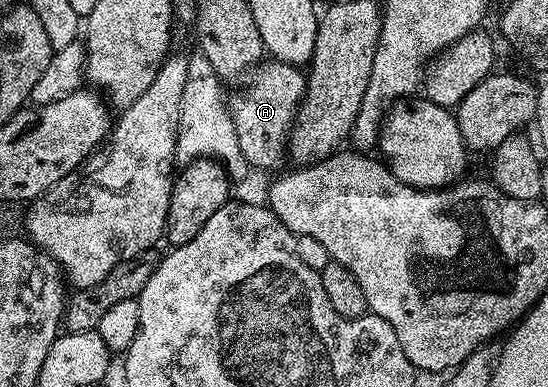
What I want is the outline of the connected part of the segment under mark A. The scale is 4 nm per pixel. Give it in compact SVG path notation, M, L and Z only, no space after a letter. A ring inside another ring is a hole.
M263 61L250 72L246 83L244 91L237 92L229 99L233 129L237 129L237 145L241 145L241 153L248 168L275 167L279 158L285 155L295 113L307 90L307 80L300 68L288 63Z

